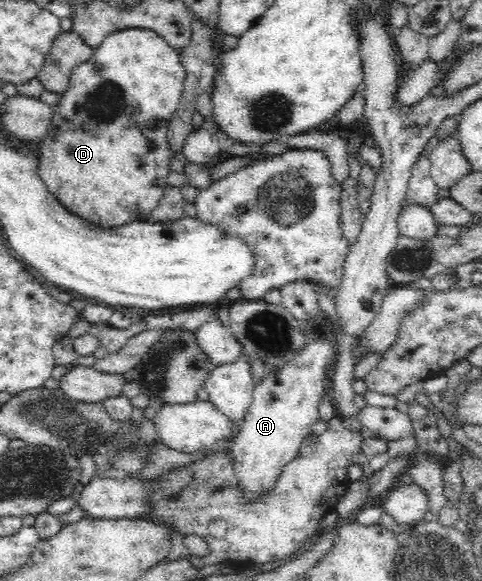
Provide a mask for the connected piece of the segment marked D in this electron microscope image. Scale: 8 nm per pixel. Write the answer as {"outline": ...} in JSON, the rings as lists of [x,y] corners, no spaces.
{"outline":[[[126,28],[122,31],[115,31],[98,47],[94,48],[91,59],[73,68],[73,76],[69,82],[69,88],[62,93],[57,104],[53,107],[53,118],[49,124],[49,132],[41,141],[41,152],[38,157],[39,176],[45,183],[47,190],[55,195],[55,198],[62,204],[64,209],[78,218],[86,220],[97,228],[119,228],[129,222],[143,222],[149,219],[152,210],[157,208],[158,202],[163,198],[164,190],[169,184],[166,179],[170,171],[170,160],[173,153],[168,143],[168,126],[173,113],[176,111],[183,94],[186,80],[186,70],[181,63],[180,51],[174,49],[163,37],[155,31],[142,28]]]}

